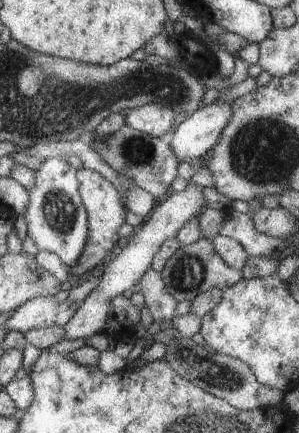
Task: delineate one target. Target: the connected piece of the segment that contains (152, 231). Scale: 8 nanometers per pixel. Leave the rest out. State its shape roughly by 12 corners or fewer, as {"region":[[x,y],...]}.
{"region":[[191,181],[170,192],[85,298],[64,338],[101,333],[110,302],[140,283],[167,239],[208,207]]}

